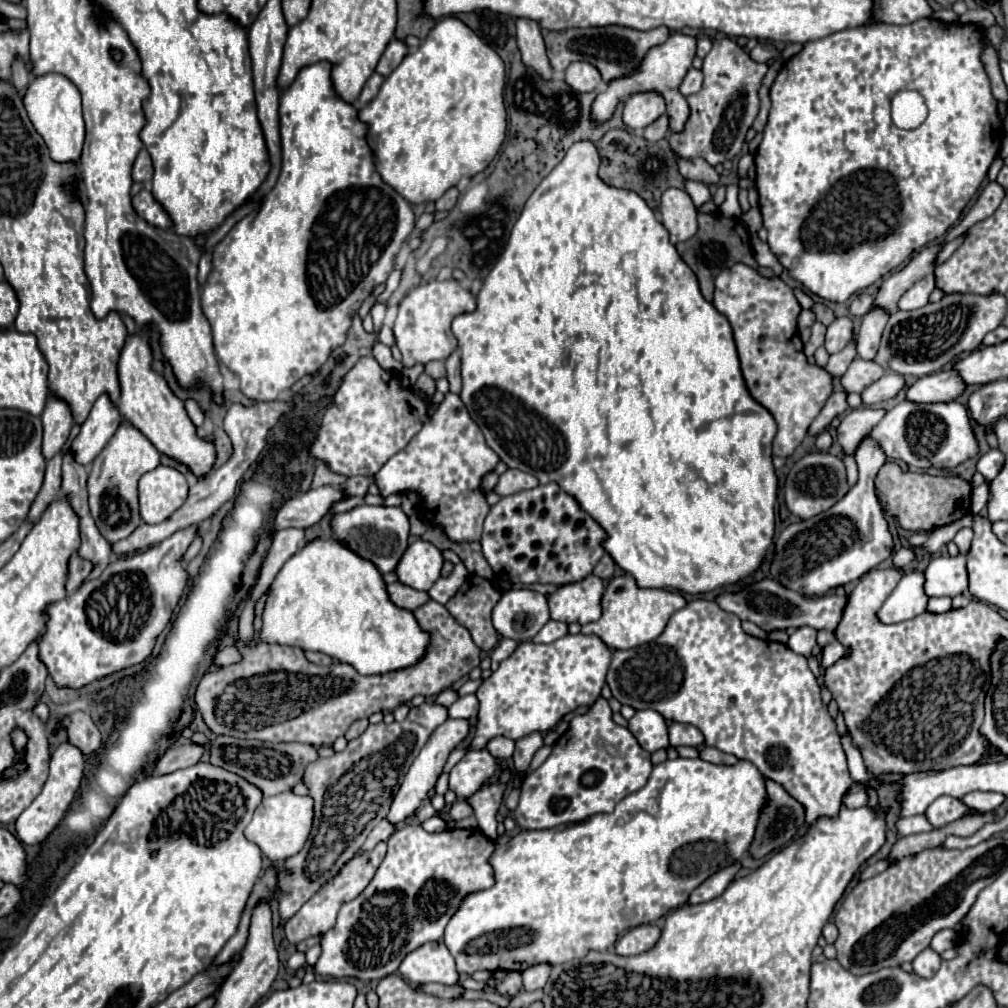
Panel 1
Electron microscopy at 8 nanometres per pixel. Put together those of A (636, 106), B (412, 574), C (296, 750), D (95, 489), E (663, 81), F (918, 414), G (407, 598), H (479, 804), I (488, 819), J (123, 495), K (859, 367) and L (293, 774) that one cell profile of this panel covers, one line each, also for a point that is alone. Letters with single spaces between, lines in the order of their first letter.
A
B
C L
D J
E
F
G
H I
K

